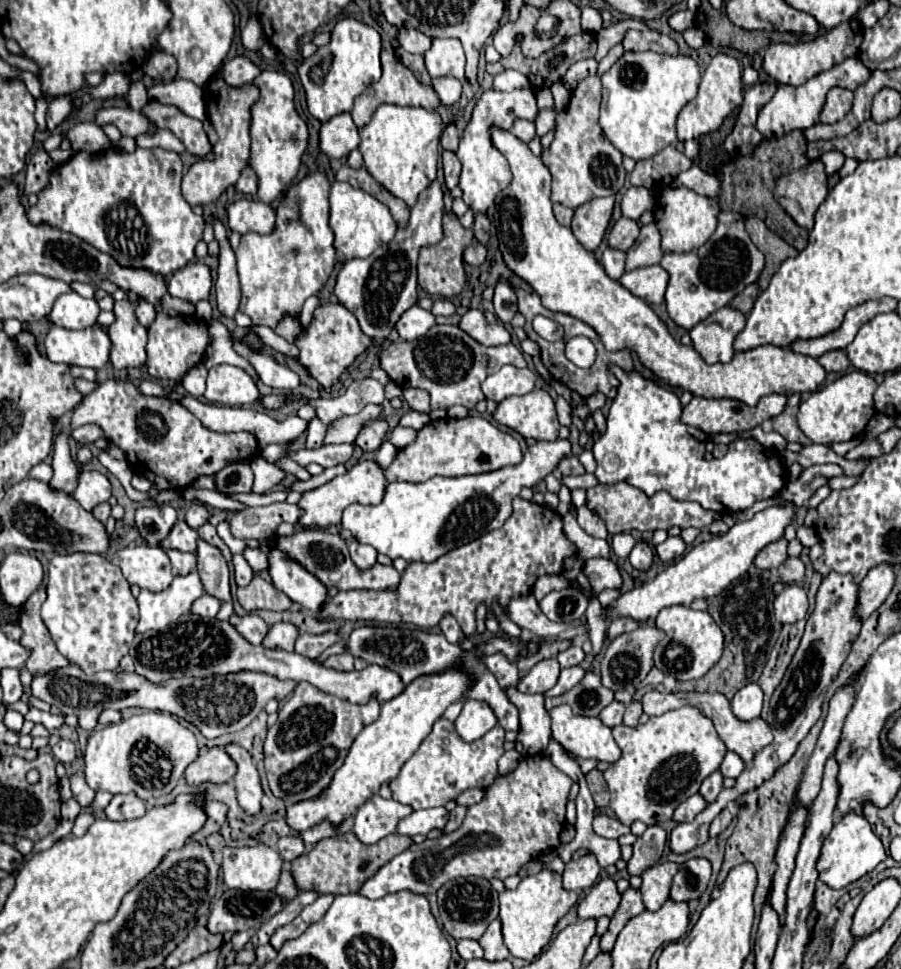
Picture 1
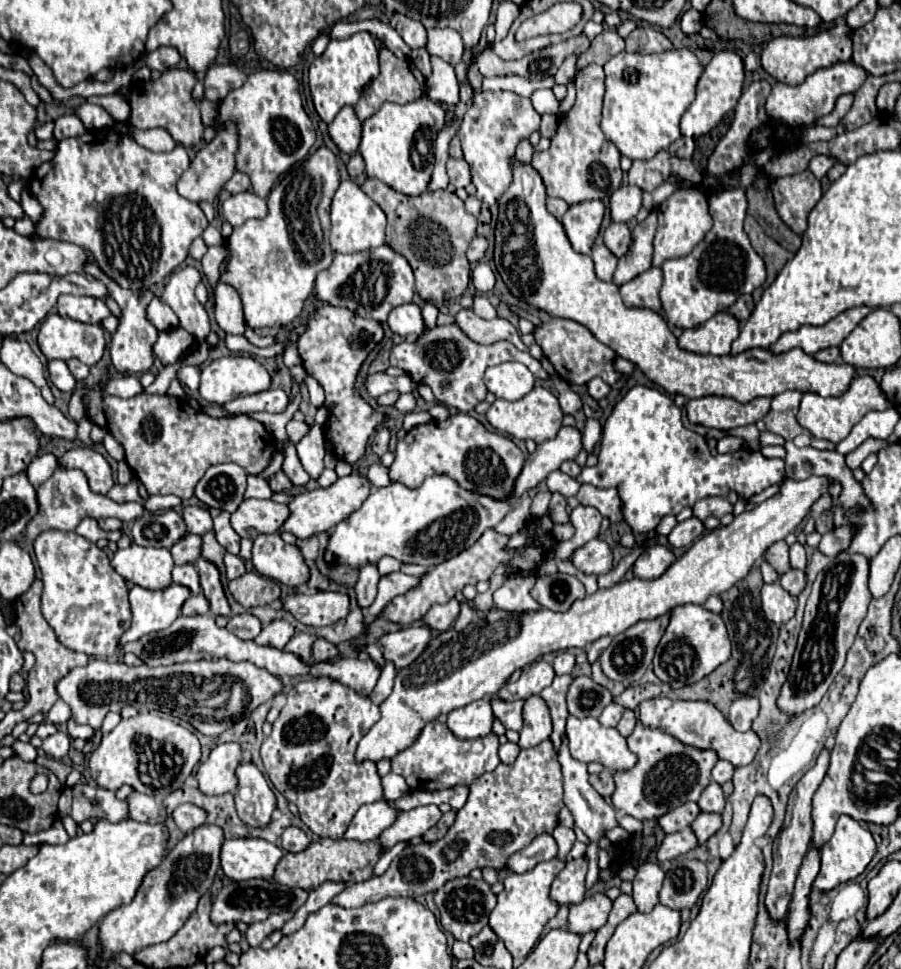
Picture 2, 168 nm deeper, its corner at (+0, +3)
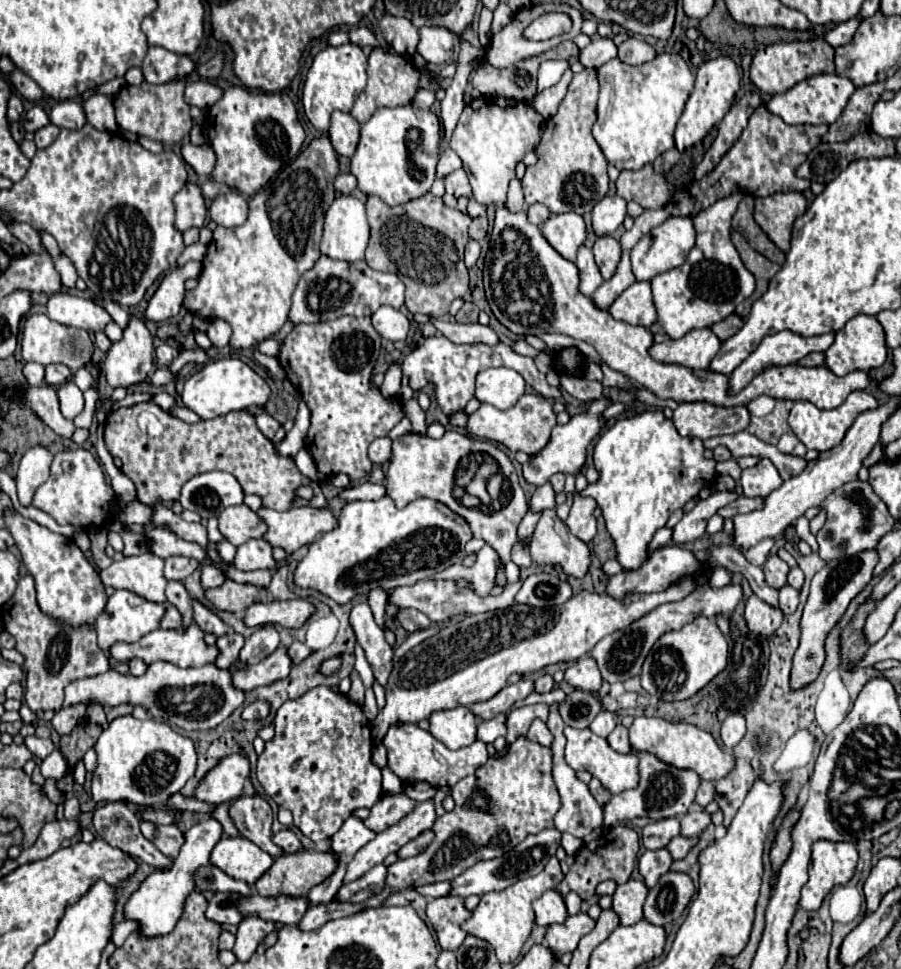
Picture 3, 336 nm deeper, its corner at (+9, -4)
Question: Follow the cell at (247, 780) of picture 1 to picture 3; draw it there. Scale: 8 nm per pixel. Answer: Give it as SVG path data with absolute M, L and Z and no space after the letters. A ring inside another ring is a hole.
M241 795L237 797L229 807L229 817L233 819L237 831L253 841L257 847L261 847L271 857L283 855L283 851L271 841L271 823L273 823L273 811L269 803L261 795Z

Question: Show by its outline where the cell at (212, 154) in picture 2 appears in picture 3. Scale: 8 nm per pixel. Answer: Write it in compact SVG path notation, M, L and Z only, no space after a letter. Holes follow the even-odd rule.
M187 183L175 197L175 227L179 231L187 231L189 227L203 227L207 207L201 187L195 183Z

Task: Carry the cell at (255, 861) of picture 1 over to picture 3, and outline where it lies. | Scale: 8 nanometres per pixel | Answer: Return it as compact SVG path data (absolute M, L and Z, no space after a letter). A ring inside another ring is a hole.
M223 837L211 853L211 865L249 885L255 883L271 863L273 857L245 837Z

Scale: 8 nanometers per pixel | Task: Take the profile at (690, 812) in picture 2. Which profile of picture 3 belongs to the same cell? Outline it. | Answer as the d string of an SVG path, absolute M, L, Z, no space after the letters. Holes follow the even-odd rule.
M677 817L653 821L643 827L643 847L645 849L661 849L679 833L681 833L681 821Z

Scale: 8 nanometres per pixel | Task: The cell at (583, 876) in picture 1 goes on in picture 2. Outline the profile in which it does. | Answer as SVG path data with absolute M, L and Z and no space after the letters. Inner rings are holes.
M584 856L578 860L566 862L566 868L552 882L550 898L560 906L580 904L586 896L586 888L584 888L586 870L588 870L588 860Z

